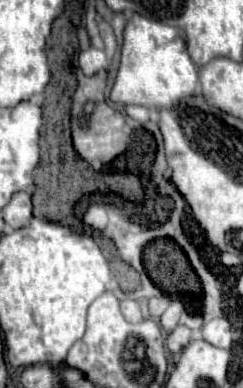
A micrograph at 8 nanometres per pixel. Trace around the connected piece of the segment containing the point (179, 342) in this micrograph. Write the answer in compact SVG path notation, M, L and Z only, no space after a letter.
M178 325L172 333L168 333L166 337L166 347L170 353L180 353L192 339L192 331L184 325Z

